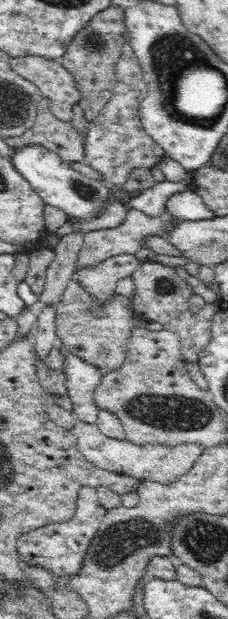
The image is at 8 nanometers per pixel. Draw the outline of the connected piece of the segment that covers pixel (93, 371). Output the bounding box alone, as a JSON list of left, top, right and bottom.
[61,348,101,425]

